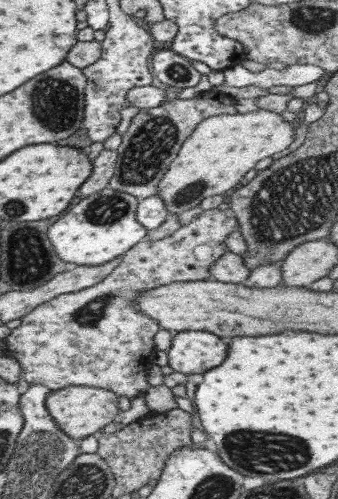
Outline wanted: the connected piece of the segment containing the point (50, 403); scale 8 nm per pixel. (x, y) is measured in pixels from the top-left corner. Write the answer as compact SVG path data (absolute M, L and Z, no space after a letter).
M68 385L60 390L50 391L46 395L44 407L60 431L70 438L82 439L90 434L95 435L97 430L114 420L114 416L119 412L119 397L111 390Z

